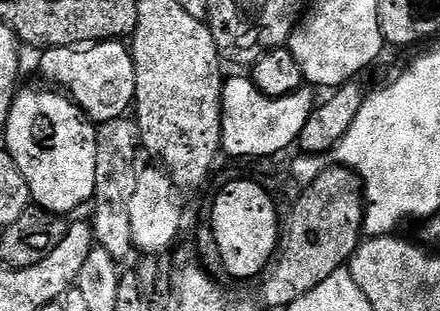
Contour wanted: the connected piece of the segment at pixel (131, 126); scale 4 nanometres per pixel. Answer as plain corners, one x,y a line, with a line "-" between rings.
133,119
109,120
97,125
98,145
96,146
96,190
92,201
94,220
92,227
97,247
108,250
116,261
124,258
135,247
132,238
131,203
136,191
137,176
140,171
138,152
140,141
138,125

